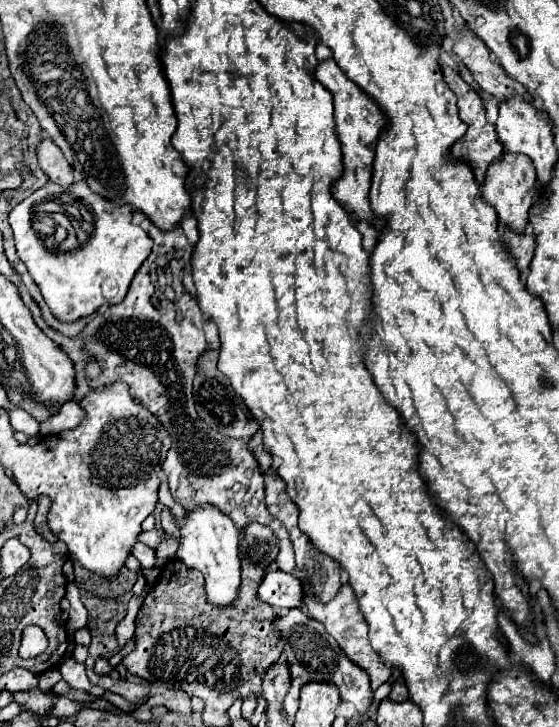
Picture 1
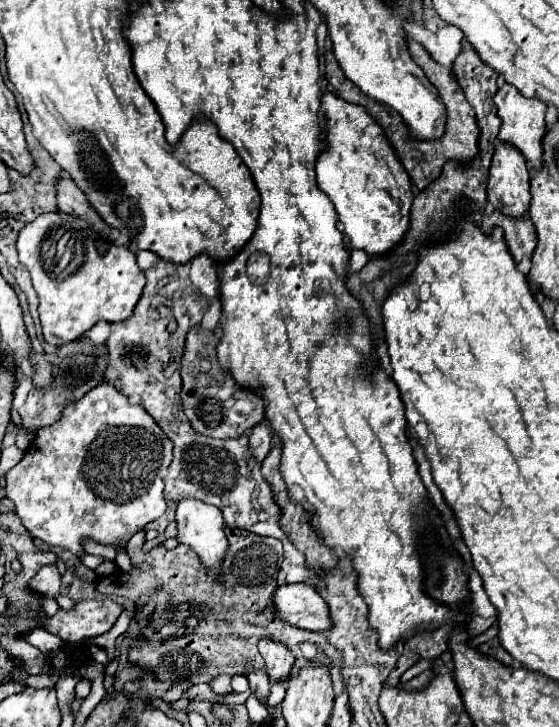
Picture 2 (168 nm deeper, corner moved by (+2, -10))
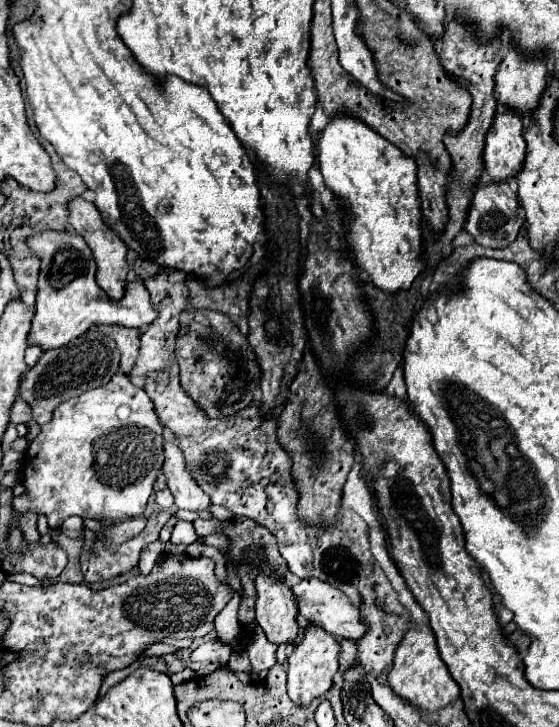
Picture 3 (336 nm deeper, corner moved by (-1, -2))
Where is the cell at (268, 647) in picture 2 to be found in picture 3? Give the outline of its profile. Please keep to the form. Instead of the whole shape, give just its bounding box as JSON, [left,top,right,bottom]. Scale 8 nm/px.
[256,576,298,646]

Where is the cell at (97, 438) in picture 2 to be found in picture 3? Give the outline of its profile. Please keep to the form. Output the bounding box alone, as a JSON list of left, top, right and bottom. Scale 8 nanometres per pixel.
[14,372,164,528]

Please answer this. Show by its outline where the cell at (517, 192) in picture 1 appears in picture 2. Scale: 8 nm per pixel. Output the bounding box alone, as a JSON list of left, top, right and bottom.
[487,142,529,218]

